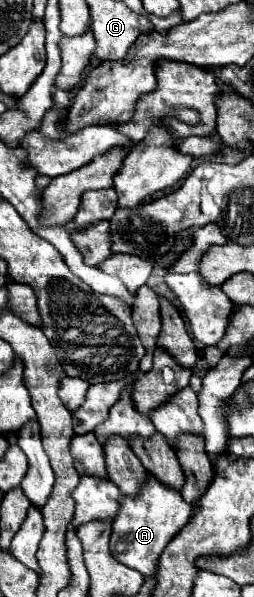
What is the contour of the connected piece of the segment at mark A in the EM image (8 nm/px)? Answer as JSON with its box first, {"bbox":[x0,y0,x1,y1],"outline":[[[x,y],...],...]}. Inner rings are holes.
{"bbox":[111,478,193,578],"outline":[[[151,478],[151,482],[147,482],[139,498],[125,496],[121,502],[119,514],[113,522],[113,534],[111,534],[113,558],[141,572],[145,578],[153,578],[157,574],[157,562],[161,552],[171,542],[171,538],[189,522],[191,512],[193,506],[183,502],[179,492],[167,490],[167,486],[159,486],[159,482]]]}

